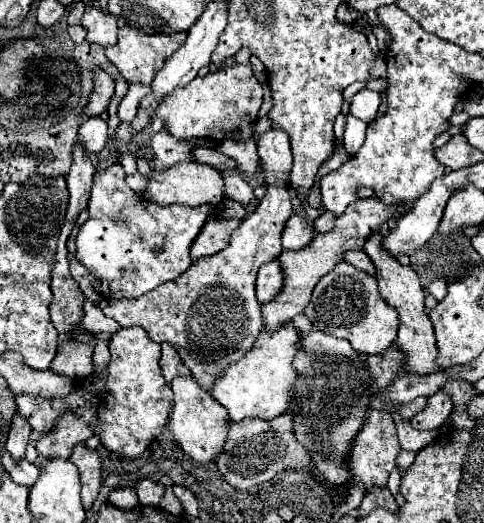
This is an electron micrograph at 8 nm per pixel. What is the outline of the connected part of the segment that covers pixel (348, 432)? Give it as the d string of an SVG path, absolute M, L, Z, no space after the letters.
M317 327L309 333L299 331L297 353L293 359L297 381L293 385L293 399L287 409L293 415L293 433L311 455L313 467L325 477L325 483L343 487L353 481L349 471L349 451L365 425L375 391L367 355L357 353L345 339L331 337Z

